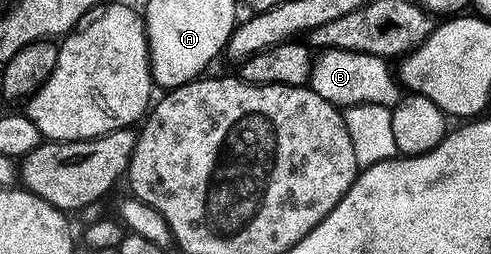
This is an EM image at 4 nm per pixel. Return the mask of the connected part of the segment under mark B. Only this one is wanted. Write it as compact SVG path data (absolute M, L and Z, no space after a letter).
M327 49L313 65L310 87L320 97L339 108L370 104L393 109L402 99L402 88L389 66L387 59L368 53Z

